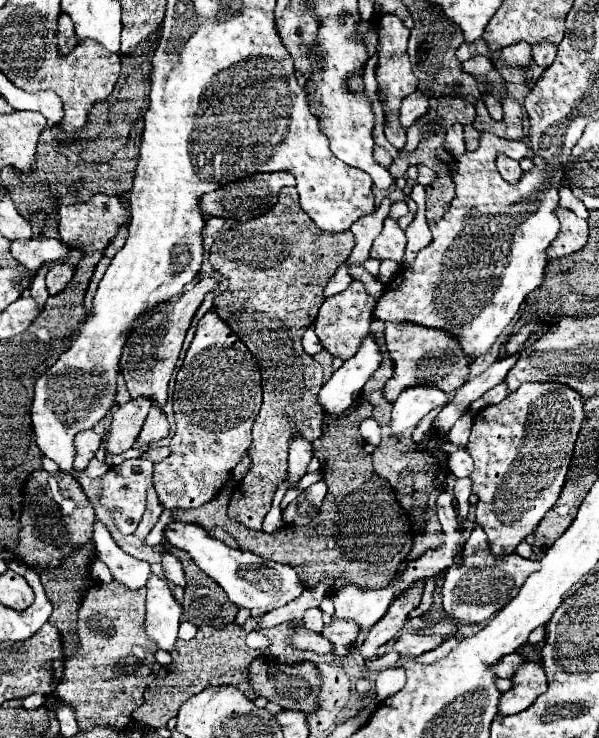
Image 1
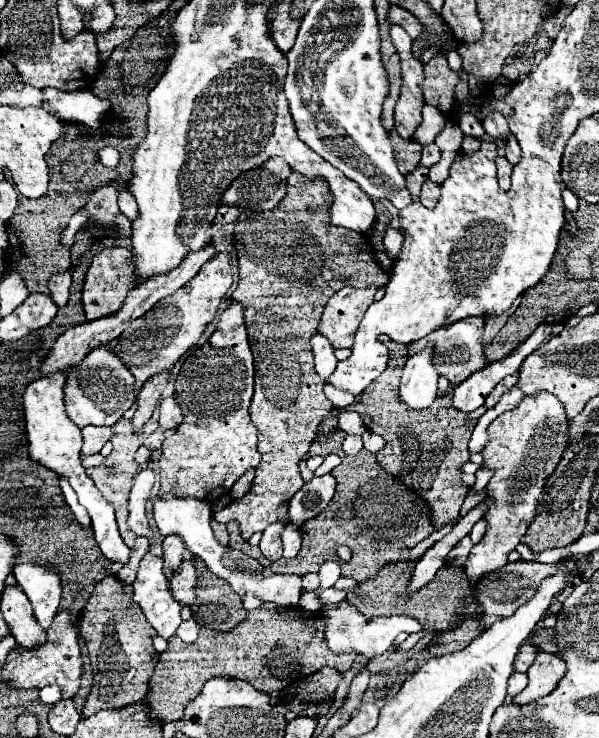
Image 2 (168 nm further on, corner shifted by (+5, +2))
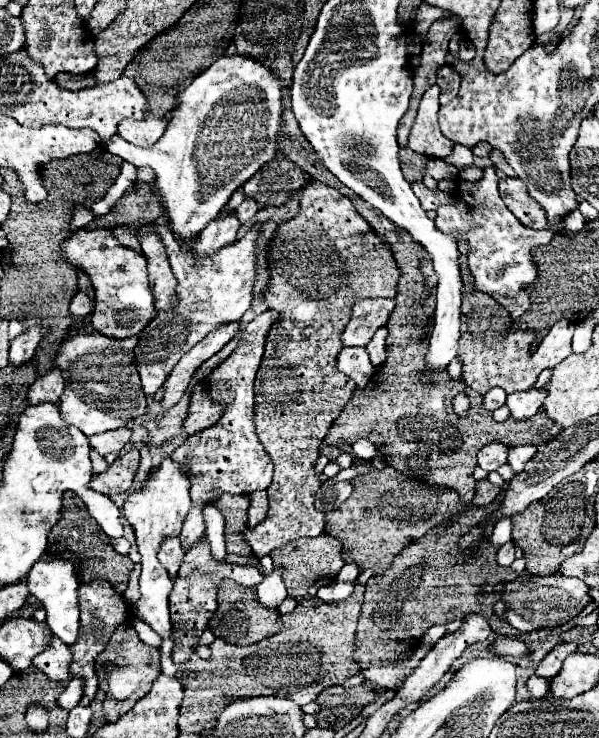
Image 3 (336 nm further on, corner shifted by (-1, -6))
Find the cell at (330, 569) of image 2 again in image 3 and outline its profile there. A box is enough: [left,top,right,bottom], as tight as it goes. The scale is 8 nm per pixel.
[338,562,360,582]

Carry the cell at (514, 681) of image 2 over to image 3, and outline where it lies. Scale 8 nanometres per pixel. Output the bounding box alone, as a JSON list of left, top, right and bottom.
[528,676,550,700]

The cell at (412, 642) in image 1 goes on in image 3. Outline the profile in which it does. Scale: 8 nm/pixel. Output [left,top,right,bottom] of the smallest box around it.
[494,636,530,658]

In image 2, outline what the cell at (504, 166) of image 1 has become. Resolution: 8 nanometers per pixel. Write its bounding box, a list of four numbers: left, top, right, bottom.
[496,156,512,190]

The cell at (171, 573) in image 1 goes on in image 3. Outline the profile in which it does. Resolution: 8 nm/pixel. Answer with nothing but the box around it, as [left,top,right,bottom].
[180,502,204,550]

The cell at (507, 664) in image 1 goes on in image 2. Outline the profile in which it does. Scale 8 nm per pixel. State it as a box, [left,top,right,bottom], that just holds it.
[514,644,536,672]

